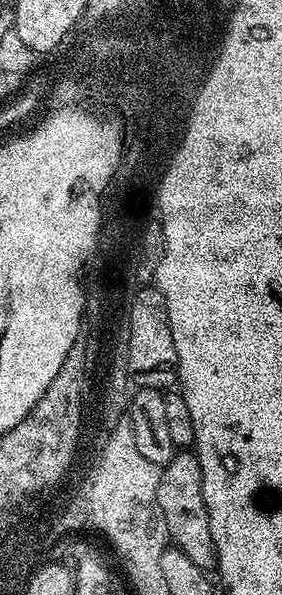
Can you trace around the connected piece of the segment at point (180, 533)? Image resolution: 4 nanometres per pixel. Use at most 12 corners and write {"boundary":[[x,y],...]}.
{"boundary":[[197,453],[161,467],[160,508],[173,545],[215,569]]}

